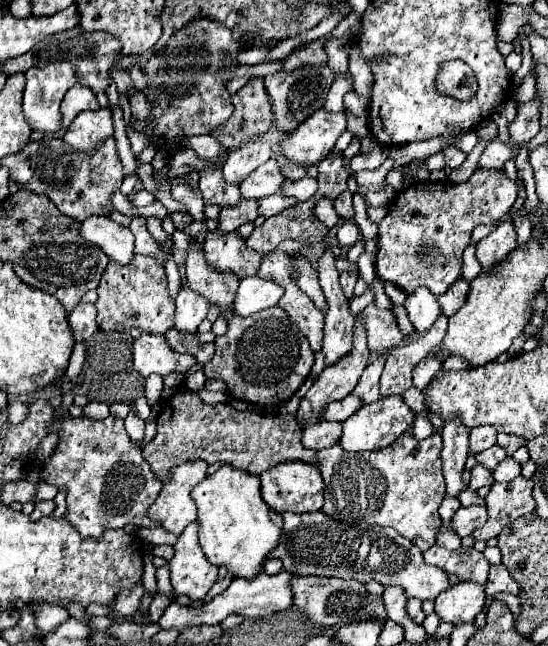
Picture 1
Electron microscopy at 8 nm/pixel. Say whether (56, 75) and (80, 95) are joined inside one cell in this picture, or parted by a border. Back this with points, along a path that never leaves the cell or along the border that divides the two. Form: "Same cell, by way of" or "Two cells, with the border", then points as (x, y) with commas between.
Two cells, with the border (61, 133), (61, 104), (63, 98), (65, 97), (67, 90), (69, 90), (71, 86), (78, 84)

